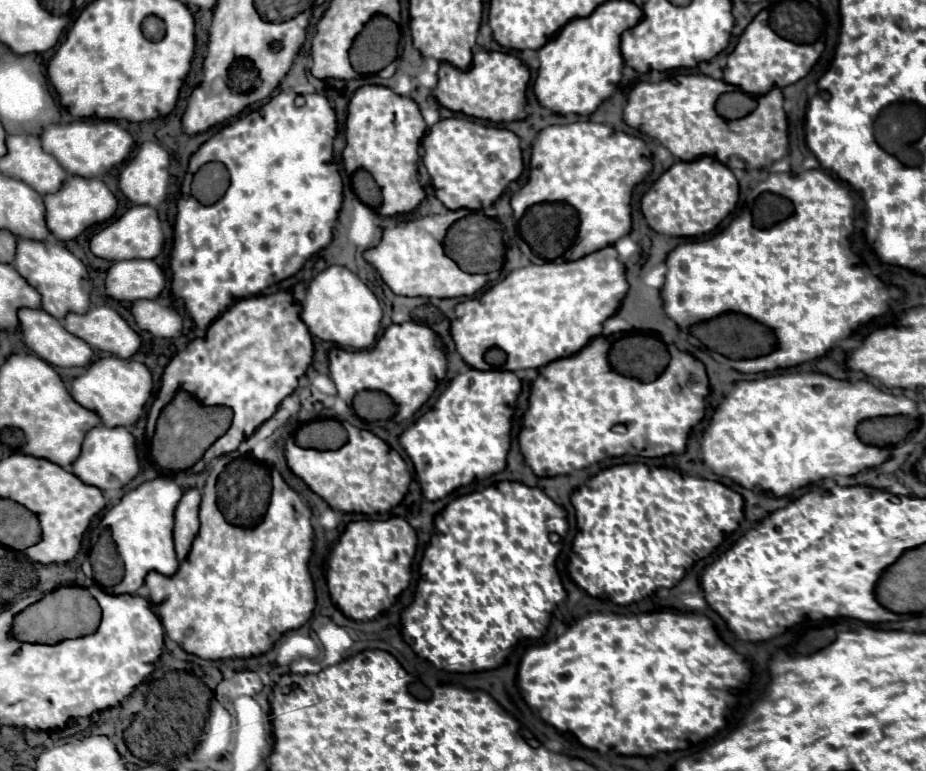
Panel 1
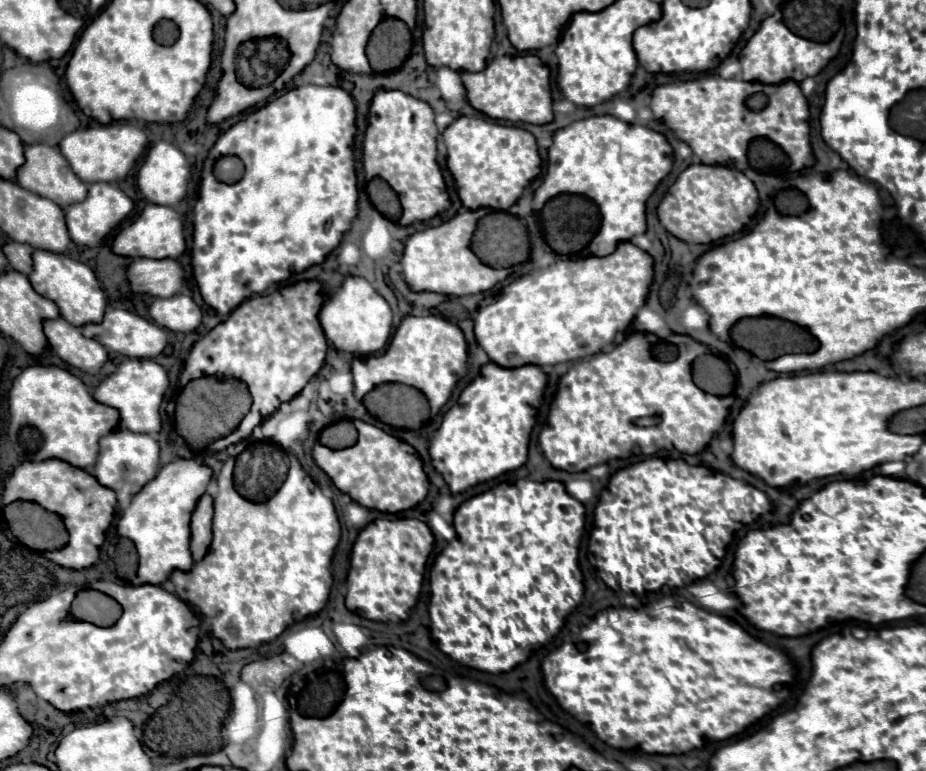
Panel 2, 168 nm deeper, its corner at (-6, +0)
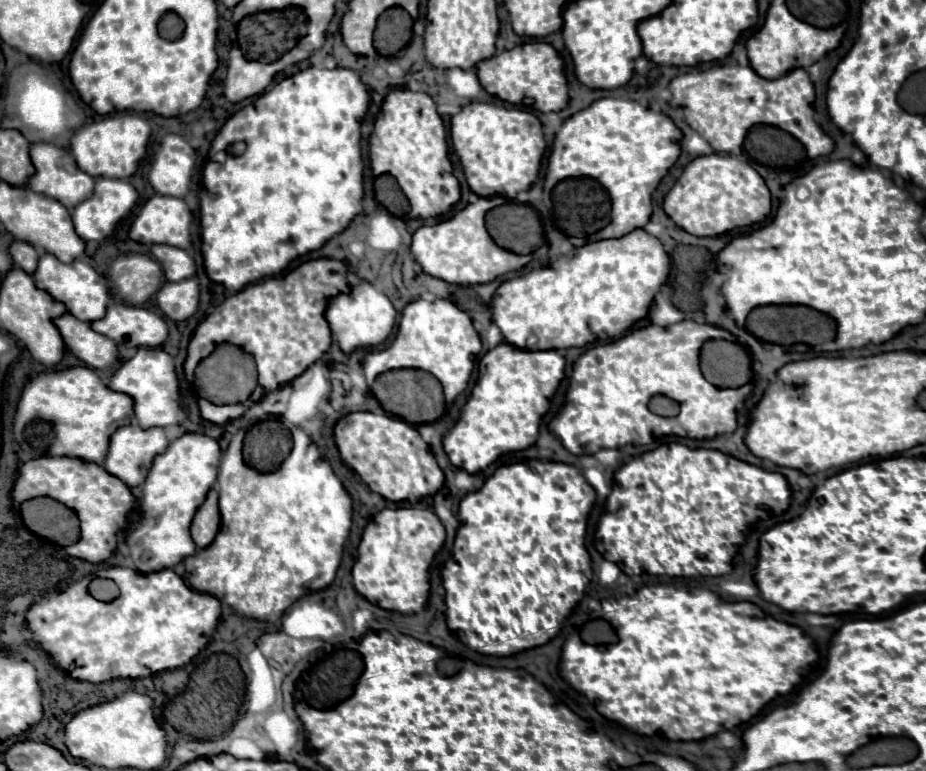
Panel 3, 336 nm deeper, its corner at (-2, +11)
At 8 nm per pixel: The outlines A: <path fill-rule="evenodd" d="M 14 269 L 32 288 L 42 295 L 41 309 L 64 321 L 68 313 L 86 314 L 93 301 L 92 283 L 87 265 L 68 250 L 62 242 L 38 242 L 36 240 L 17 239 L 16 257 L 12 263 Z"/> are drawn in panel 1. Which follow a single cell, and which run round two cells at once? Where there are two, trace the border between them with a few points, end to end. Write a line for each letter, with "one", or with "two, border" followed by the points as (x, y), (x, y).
A: one

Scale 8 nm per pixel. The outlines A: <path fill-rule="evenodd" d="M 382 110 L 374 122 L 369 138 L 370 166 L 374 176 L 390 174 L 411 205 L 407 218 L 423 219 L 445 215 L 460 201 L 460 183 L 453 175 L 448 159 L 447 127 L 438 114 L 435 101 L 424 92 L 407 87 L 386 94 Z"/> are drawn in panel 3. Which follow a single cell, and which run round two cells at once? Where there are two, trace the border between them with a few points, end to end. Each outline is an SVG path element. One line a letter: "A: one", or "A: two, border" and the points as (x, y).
A: one

